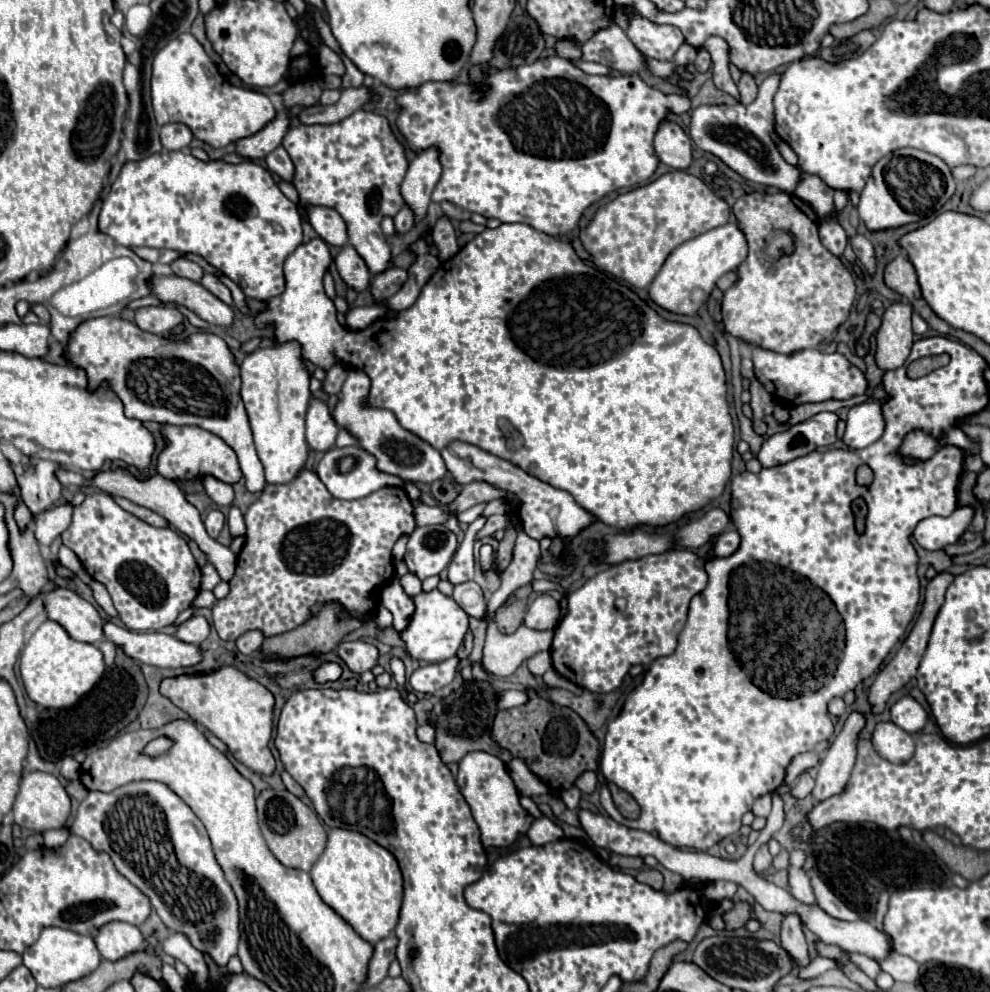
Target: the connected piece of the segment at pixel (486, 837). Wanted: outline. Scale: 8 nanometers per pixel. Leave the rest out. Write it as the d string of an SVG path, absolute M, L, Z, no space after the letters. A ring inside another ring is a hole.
M470 752L460 760L460 770L458 770L458 788L464 794L466 802L472 808L472 816L482 832L482 844L504 848L514 844L514 840L520 834L526 834L532 816L520 806L518 802L518 790L506 770L506 764L488 752Z

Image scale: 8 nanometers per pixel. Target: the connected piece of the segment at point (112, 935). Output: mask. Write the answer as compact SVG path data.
M124 922L104 924L104 928L100 928L98 936L94 938L94 942L96 942L102 958L112 960L112 962L116 962L128 954L134 954L134 952L152 950L152 946L142 936L138 926L124 924Z

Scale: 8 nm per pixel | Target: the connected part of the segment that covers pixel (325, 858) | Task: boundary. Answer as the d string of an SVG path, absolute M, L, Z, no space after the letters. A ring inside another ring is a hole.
M332 828L326 850L310 870L320 898L370 944L394 932L402 904L402 874L396 858L360 832Z

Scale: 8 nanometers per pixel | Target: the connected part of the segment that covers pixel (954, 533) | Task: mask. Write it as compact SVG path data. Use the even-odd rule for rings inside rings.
M958 506L950 516L928 516L914 528L916 542L926 550L942 550L948 544L958 544L974 518L972 506Z

